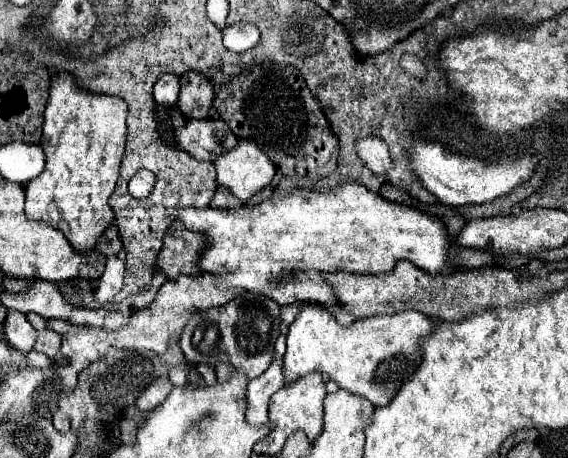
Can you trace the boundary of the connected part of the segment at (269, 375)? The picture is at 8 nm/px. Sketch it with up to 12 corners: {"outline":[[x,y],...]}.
{"outline":[[283,357],[251,379],[245,419],[267,427],[267,405],[285,385]]}

